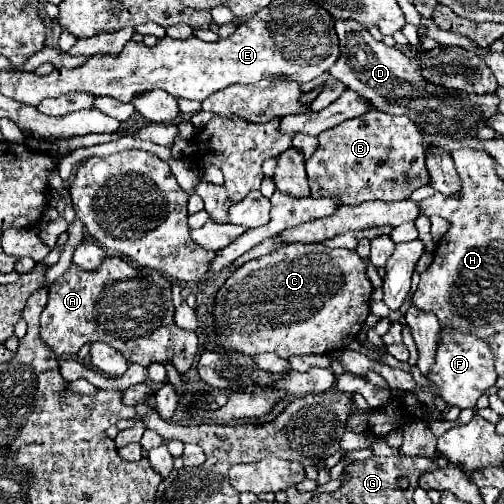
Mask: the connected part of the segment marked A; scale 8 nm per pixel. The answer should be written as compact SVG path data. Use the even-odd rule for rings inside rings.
M106 254L96 272L84 272L72 264L52 282L48 304L40 318L40 338L58 356L74 356L84 344L104 342L120 350L132 364L172 362L180 374L190 370L198 352L198 336L174 324L168 278L160 272L138 270L118 254Z

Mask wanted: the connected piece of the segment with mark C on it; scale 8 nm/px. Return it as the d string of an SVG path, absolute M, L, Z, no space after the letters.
M288 244L268 256L246 262L226 280L216 294L216 332L224 348L248 356L260 352L274 352L280 358L290 358L294 354L328 354L344 350L352 340L356 340L370 314L370 294L372 284L358 252L328 248L324 244Z

